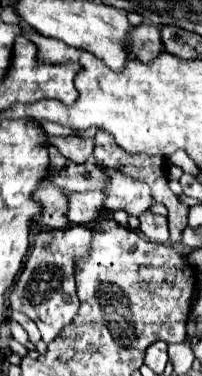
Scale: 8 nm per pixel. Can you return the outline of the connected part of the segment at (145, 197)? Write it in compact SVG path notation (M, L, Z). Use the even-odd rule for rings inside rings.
M108 169L110 185L106 189L106 209L122 209L128 215L140 215L152 205L152 193L144 181L132 179L130 175L124 175L120 171Z

